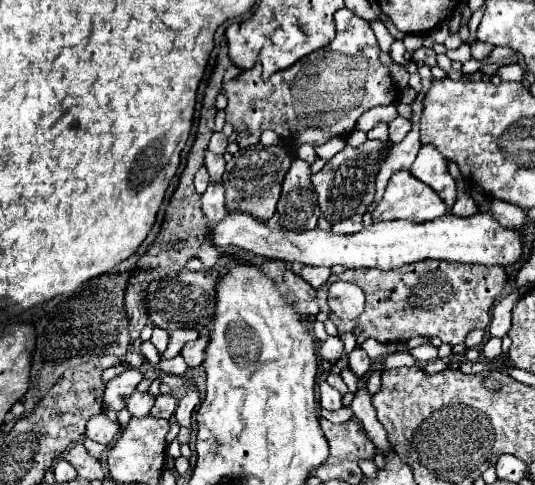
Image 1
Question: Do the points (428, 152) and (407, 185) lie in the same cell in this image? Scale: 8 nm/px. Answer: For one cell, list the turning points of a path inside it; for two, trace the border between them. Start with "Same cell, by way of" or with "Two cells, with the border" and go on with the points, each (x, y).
Two cells, with the border (409, 171), (421, 183), (430, 186), (450, 210)

